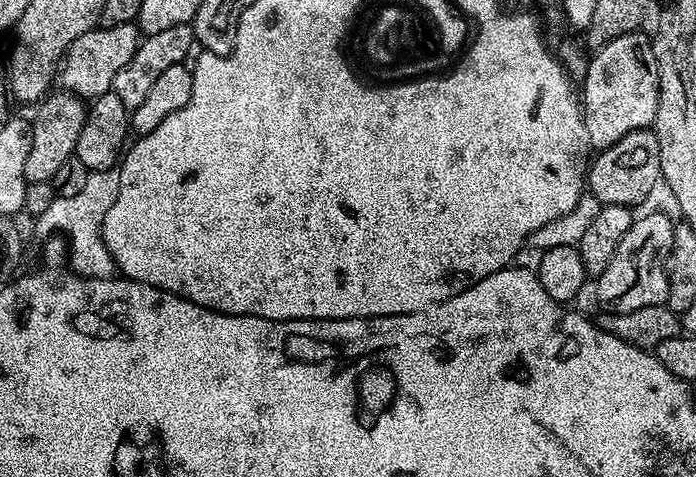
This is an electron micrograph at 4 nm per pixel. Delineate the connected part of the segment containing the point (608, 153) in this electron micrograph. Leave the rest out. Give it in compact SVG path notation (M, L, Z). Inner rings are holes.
M632 131L614 145L599 151L586 170L586 186L599 205L640 203L657 187L660 175L660 155L655 131Z

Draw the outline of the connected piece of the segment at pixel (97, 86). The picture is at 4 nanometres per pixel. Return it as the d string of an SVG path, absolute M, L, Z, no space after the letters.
M135 23L109 28L97 26L82 34L64 53L64 59L58 68L59 83L64 83L61 84L63 91L72 92L81 98L95 98L112 91L118 70L122 70L122 66L134 58L141 39L142 33Z

